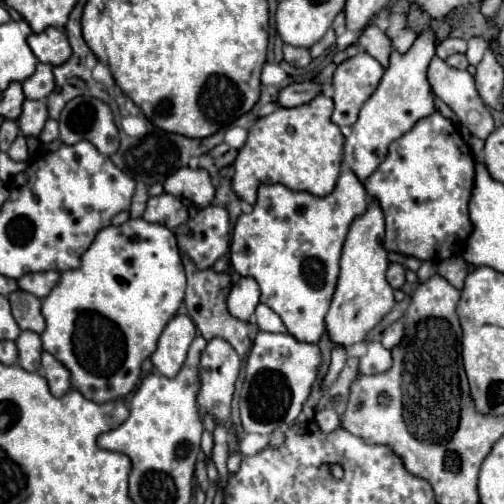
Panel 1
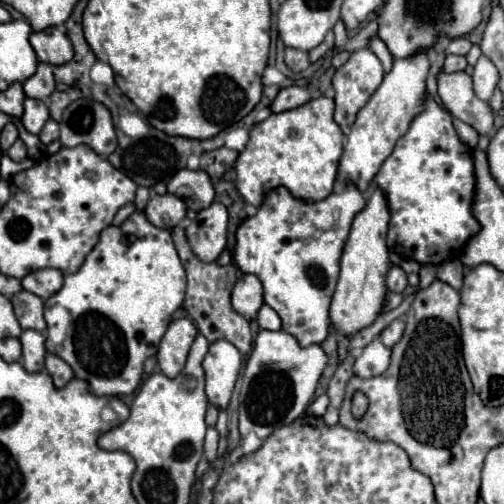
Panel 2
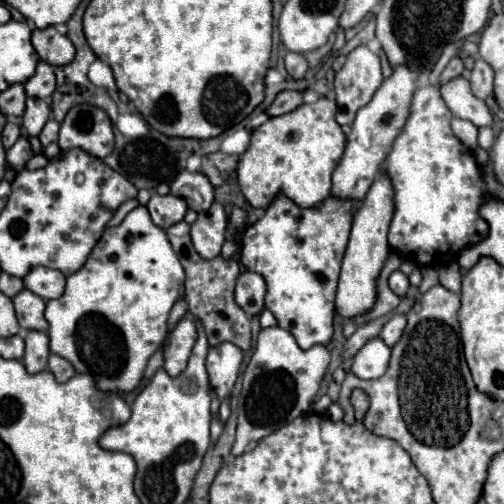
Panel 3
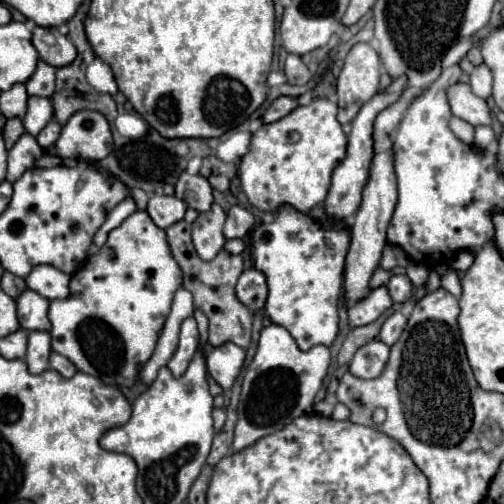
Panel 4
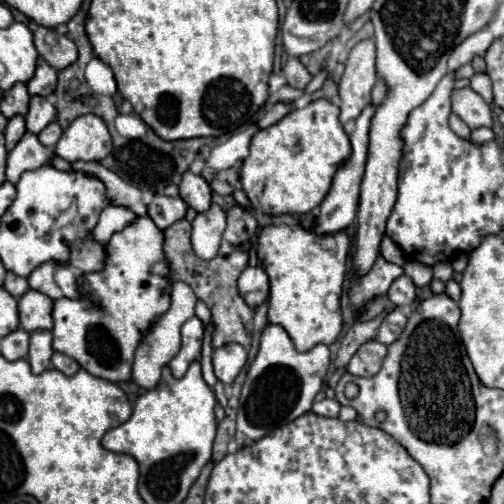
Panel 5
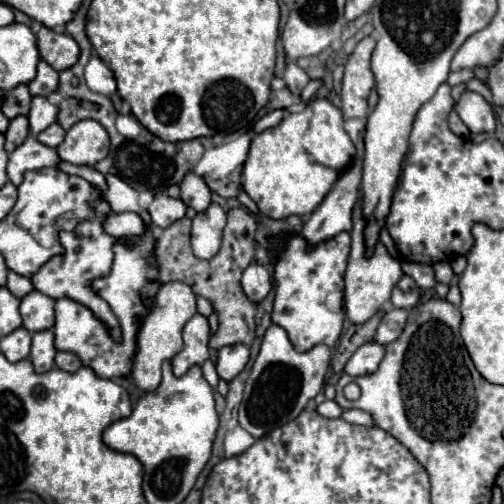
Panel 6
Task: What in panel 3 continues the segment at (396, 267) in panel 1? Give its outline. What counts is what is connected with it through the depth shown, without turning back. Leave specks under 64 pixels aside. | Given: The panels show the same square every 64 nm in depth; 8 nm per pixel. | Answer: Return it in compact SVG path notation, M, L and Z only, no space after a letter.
M396 270L396 272L392 272L392 274L390 274L388 284L390 284L390 290L392 290L396 296L400 296L400 298L404 298L404 296L406 296L406 292L408 292L408 288L410 288L408 276L406 276L406 274L402 274L400 270Z

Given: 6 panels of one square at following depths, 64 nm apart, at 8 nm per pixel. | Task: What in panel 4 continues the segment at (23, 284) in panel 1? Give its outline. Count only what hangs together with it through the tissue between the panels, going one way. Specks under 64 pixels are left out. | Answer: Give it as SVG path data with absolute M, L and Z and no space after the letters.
M48 264L36 266L30 272L30 284L28 288L42 294L48 300L56 300L56 298L68 298L70 296L70 274L60 272L58 268L52 268Z

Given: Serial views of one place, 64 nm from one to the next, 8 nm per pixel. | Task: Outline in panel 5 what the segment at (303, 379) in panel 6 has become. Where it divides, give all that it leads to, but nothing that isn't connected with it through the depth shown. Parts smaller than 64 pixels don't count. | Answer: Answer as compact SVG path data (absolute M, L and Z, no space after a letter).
M268 324L260 338L260 350L248 368L248 376L240 396L238 408L238 444L246 438L260 440L272 430L296 420L312 408L314 396L324 384L324 376L330 366L330 350L326 344L318 344L308 352L298 352L282 326Z

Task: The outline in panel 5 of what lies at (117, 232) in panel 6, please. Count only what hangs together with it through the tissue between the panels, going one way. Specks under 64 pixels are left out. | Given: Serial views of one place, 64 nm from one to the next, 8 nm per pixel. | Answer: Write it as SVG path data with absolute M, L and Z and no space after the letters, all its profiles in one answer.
M110 204L108 208L102 210L100 220L98 220L96 228L94 228L94 236L96 236L96 240L100 244L106 244L112 238L112 234L124 230L132 222L136 222L136 214L132 210Z

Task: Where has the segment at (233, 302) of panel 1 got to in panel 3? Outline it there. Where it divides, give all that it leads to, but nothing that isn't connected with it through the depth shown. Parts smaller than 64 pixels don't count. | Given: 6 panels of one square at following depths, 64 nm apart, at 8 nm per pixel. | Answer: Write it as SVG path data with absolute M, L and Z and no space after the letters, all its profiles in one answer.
M242 272L236 284L236 304L248 314L260 314L264 310L264 296L266 296L266 282L256 272Z

